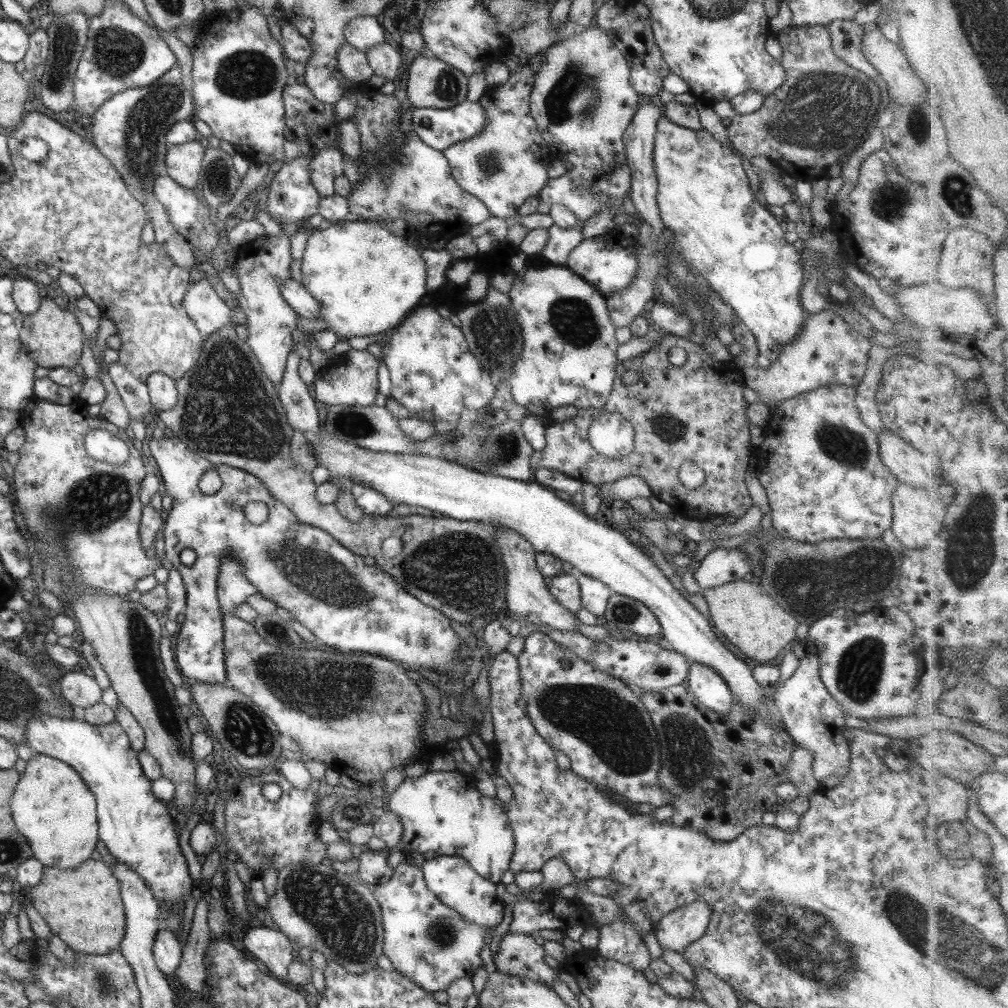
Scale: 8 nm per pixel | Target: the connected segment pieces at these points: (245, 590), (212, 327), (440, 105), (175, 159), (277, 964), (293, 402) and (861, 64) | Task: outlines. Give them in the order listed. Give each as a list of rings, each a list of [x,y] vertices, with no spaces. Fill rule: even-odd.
[[[235,555],[224,557],[217,586],[217,598],[223,616],[234,613],[240,604],[245,603],[246,599],[254,594],[259,594],[259,591],[244,577],[242,563]]]
[[[205,278],[189,286],[184,294],[182,306],[205,339],[222,326],[232,323],[232,310]]]
[[[422,53],[412,61],[408,74],[407,95],[415,109],[452,109],[466,101],[467,92],[468,77],[450,64],[429,53]]]
[[[202,139],[184,145],[172,145],[167,150],[164,173],[179,186],[194,189],[199,184],[205,142]]]
[[[254,922],[252,926],[254,928],[244,936],[244,946],[241,948],[253,960],[258,959],[266,964],[276,978],[288,982],[288,967],[294,961],[291,940],[282,932],[262,924],[258,926]]]
[[[296,349],[286,358],[286,370],[280,382],[278,399],[282,402],[287,419],[293,430],[304,433],[320,433],[321,421],[315,398],[310,394],[308,386],[298,375],[300,356]]]
[[[834,20],[826,26],[830,31],[831,47],[834,54],[856,70],[860,70],[874,80],[881,83],[879,72],[866,60],[862,52],[862,39],[866,33],[866,27],[860,26],[854,20]]]

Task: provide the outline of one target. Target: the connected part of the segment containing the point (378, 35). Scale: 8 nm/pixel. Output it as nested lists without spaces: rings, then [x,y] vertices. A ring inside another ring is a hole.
[[[370,15],[358,16],[348,21],[344,27],[344,36],[345,42],[362,52],[387,42],[384,27],[377,17]]]

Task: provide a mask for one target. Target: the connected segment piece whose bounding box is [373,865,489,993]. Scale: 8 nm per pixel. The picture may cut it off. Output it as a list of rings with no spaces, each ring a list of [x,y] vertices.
[[[402,865],[394,868],[390,880],[377,885],[373,894],[382,912],[385,932],[383,953],[388,956],[394,968],[402,976],[420,985],[420,988],[431,993],[445,991],[455,980],[466,978],[466,976],[472,977],[476,970],[483,966],[480,950],[486,946],[486,934],[489,928],[468,923],[458,911],[442,903],[426,886],[425,877],[417,867]]]

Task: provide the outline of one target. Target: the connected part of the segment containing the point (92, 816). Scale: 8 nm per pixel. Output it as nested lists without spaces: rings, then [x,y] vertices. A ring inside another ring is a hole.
[[[33,752],[21,776],[22,784],[12,800],[13,819],[30,840],[30,848],[38,852],[44,866],[78,868],[94,854],[99,841],[96,797],[78,772],[51,756]]]

